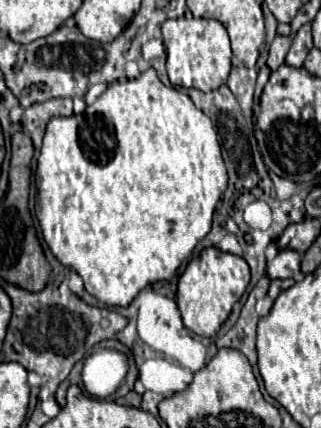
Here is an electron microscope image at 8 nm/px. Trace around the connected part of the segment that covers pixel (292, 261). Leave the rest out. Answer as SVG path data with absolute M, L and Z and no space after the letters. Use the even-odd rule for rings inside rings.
M294 250L278 252L278 256L266 266L266 276L270 280L294 278L296 274L300 274L300 254Z

